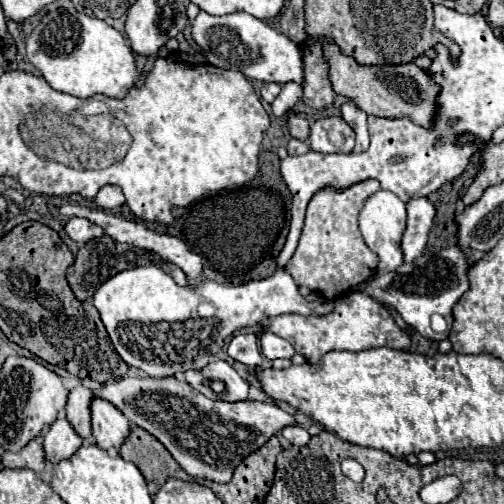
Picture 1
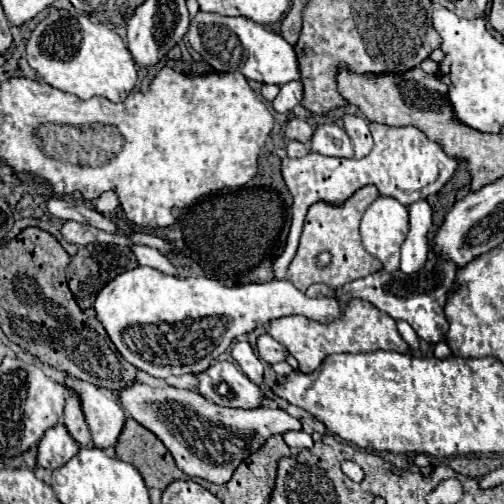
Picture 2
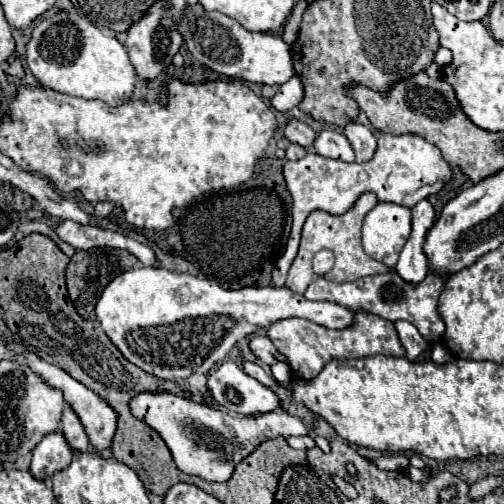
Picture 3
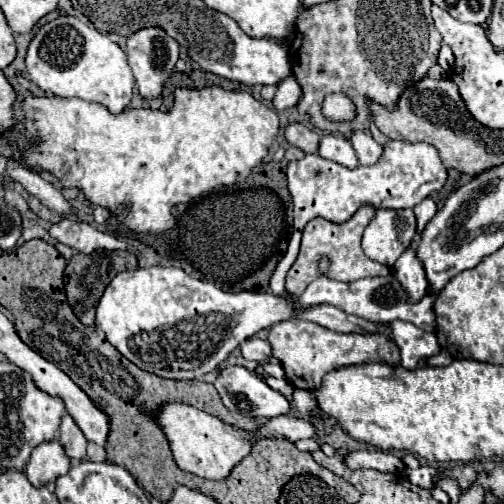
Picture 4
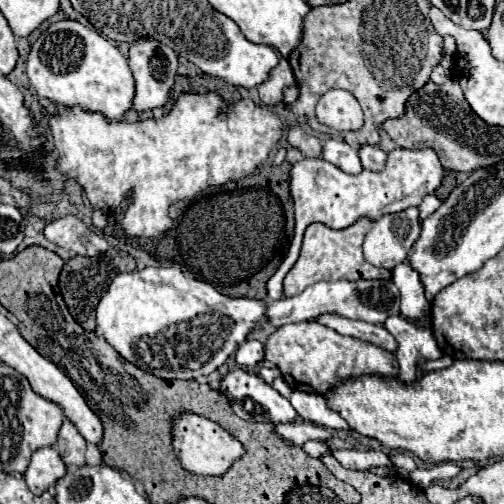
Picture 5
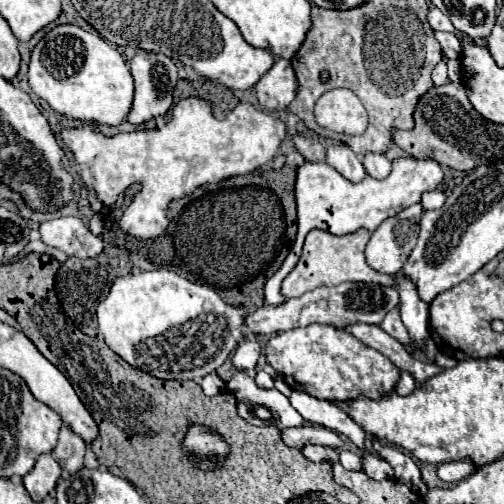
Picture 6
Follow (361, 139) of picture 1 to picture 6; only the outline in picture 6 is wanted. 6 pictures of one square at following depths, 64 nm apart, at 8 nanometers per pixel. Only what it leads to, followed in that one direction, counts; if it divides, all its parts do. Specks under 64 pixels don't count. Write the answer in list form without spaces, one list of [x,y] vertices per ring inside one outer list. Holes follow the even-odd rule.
[[[366,154],[364,156],[364,168],[372,178],[386,178],[392,172],[392,164],[384,154]]]

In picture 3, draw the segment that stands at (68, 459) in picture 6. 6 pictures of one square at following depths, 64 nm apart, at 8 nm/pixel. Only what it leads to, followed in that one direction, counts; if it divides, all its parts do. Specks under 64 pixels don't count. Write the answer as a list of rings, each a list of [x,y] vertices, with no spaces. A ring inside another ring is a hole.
[[[64,408],[64,414],[62,414],[62,426],[60,426],[60,432],[64,434],[68,446],[76,452],[76,454],[82,454],[86,452],[88,448],[88,436],[78,420],[78,416],[72,412],[72,408]]]

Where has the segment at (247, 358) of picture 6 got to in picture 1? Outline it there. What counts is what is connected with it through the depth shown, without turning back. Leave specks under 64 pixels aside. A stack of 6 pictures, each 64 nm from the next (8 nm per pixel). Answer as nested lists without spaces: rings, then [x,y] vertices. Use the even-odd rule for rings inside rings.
[[[264,330],[260,336],[260,346],[262,346],[262,354],[268,360],[276,360],[276,358],[292,358],[294,356],[294,348],[292,344],[288,344],[284,338],[272,334],[270,330]]]

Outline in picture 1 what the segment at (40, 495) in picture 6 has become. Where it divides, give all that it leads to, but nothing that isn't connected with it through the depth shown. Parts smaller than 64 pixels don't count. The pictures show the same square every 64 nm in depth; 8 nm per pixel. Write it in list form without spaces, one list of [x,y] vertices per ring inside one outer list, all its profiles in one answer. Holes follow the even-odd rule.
[[[60,416],[50,428],[44,430],[42,444],[44,444],[46,462],[58,464],[60,460],[70,458],[82,446],[82,440],[80,440],[80,436],[76,436],[76,432],[68,424],[68,420],[64,416]]]

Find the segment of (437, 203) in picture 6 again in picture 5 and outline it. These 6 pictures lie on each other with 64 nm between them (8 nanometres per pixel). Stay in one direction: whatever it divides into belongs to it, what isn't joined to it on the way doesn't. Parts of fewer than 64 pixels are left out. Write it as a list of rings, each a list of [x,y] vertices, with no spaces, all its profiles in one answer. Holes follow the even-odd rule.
[[[428,194],[428,196],[424,196],[424,200],[422,200],[422,204],[420,204],[420,218],[424,220],[426,216],[430,216],[432,212],[436,212],[438,208],[440,208],[440,198],[436,196],[436,194]]]

